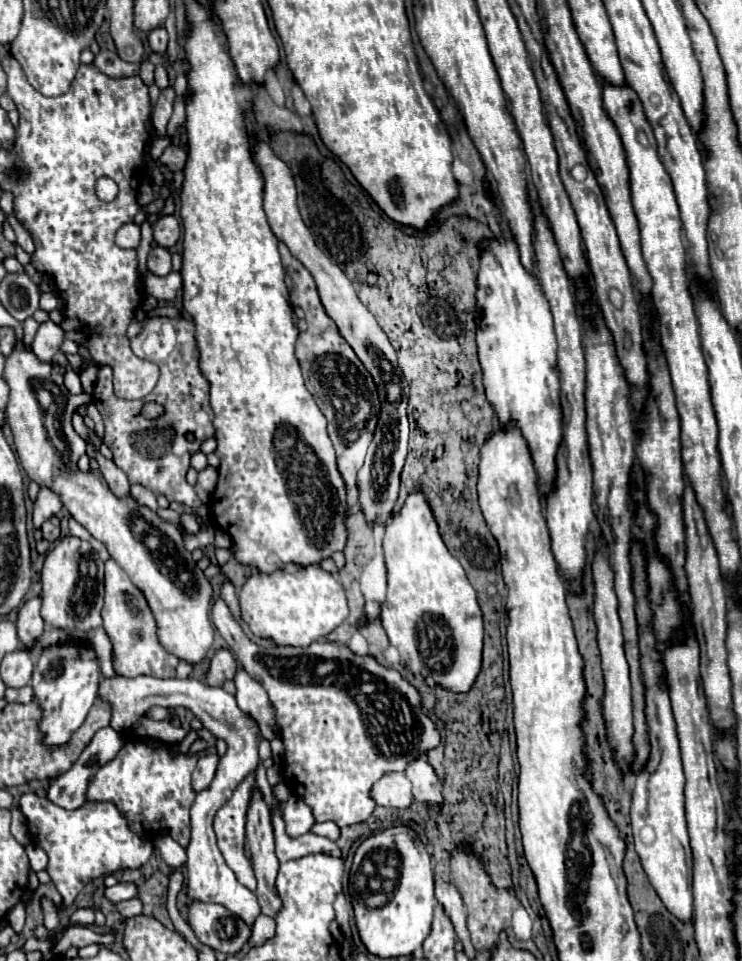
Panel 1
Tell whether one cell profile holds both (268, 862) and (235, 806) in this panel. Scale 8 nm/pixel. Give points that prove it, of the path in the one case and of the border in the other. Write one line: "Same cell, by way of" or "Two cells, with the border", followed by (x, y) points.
Two cells, with the border (247, 850), (247, 846), (245, 846), (246, 817), (248, 814), (248, 809), (250, 808), (252, 802), (252, 793), (257, 789)

